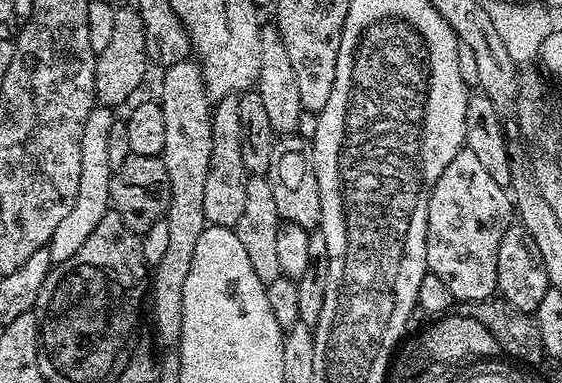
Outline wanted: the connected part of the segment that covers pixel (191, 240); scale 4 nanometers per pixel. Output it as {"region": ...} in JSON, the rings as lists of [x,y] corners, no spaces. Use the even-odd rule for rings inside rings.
{"region":[[[186,61],[176,63],[175,65],[164,68],[162,75],[165,76],[161,79],[161,96],[159,96],[159,102],[163,109],[163,125],[167,125],[167,133],[163,140],[163,149],[161,150],[160,158],[165,161],[167,177],[171,177],[171,201],[169,202],[169,208],[163,220],[167,225],[167,250],[163,258],[160,259],[159,265],[152,268],[151,271],[151,303],[153,299],[153,323],[151,319],[151,331],[155,336],[155,343],[158,348],[173,349],[180,344],[183,329],[183,284],[187,281],[187,273],[191,273],[191,260],[195,258],[195,245],[198,243],[199,237],[204,233],[207,226],[205,214],[203,213],[203,189],[207,186],[207,169],[209,168],[209,158],[211,157],[211,121],[213,120],[213,113],[211,110],[211,100],[205,88],[205,82],[203,81],[203,73],[196,62]]]}

